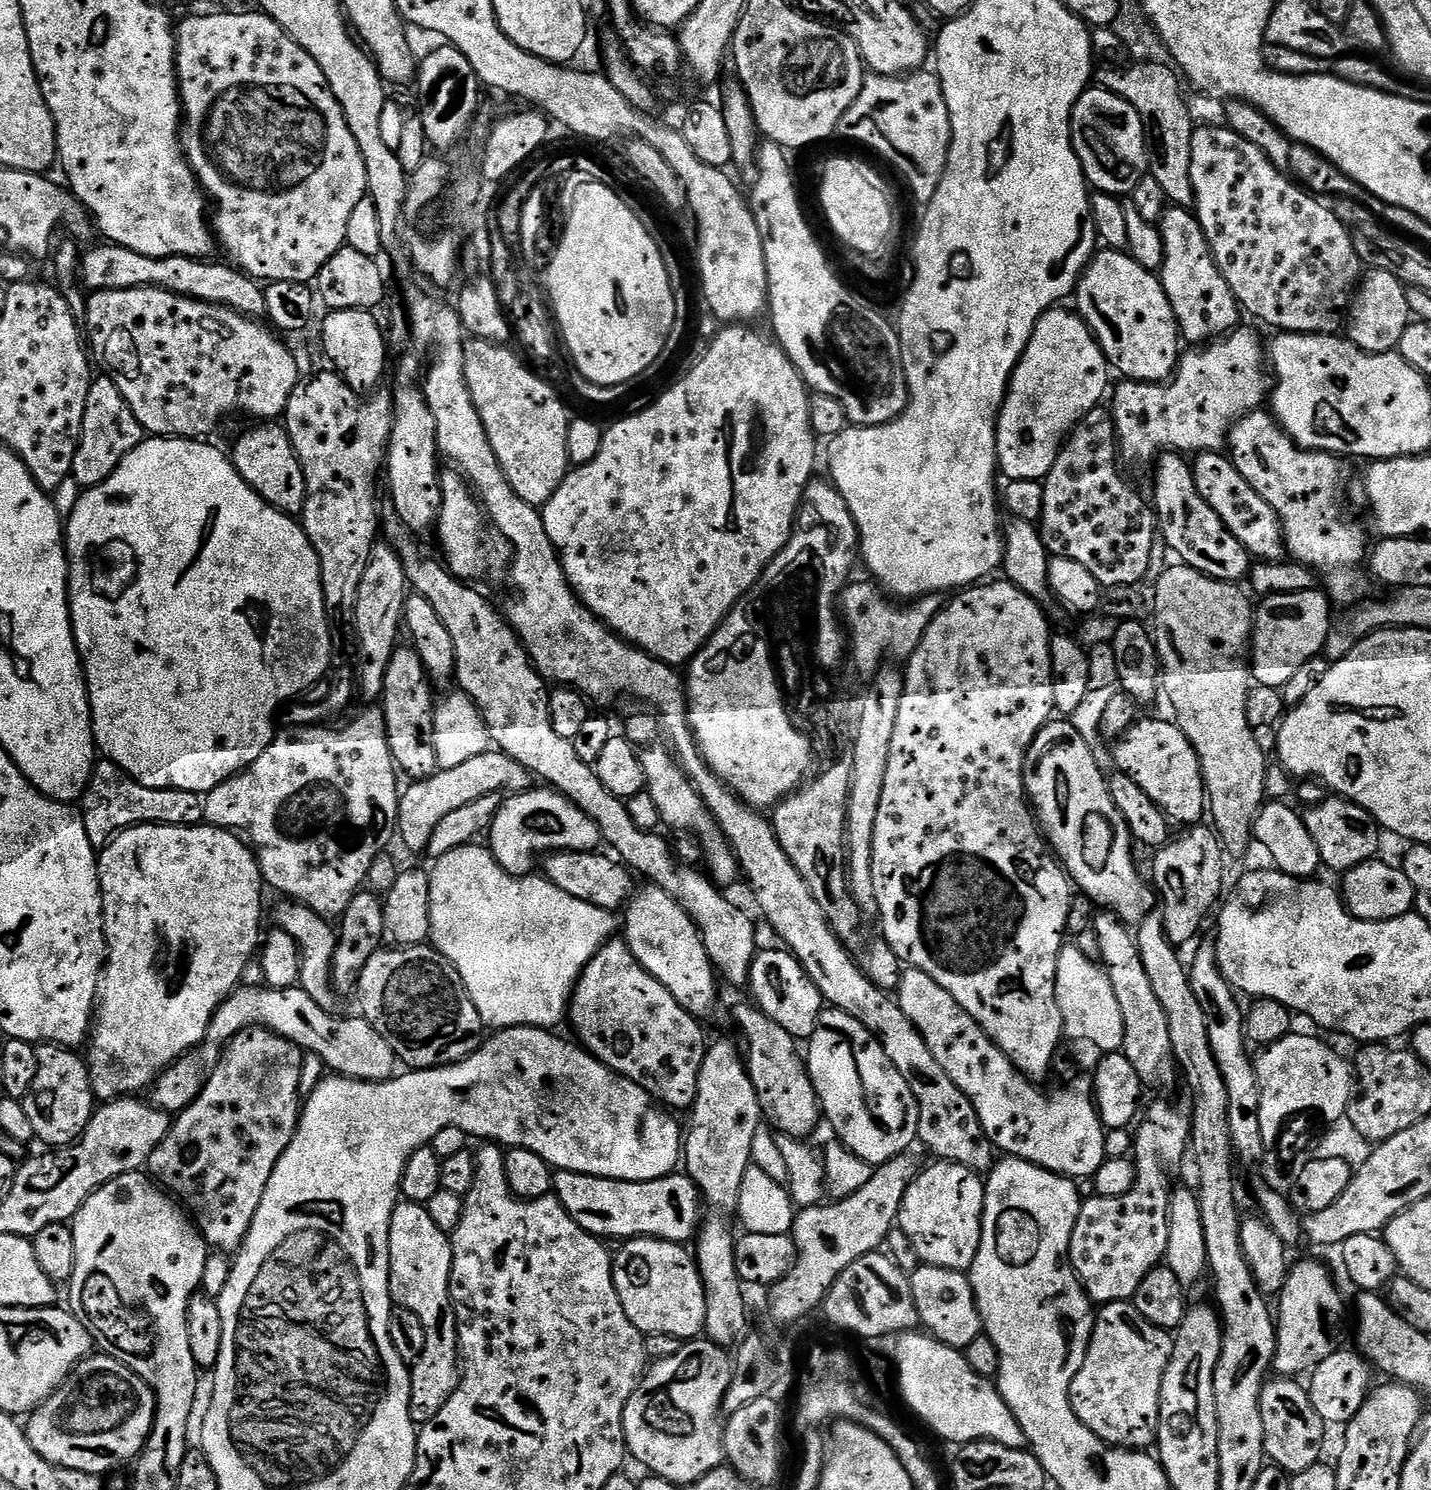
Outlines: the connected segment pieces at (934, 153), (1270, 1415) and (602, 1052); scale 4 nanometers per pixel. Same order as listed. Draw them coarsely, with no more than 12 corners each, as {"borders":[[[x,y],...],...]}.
{"borders":[[[931,71],[865,75],[838,132],[896,152],[927,206],[948,164],[952,131]],[[1299,1379],[1260,1392],[1264,1454],[1295,1474],[1321,1463],[1326,1425]],[[608,940],[572,992],[579,1043],[691,1109],[701,1021]]]}

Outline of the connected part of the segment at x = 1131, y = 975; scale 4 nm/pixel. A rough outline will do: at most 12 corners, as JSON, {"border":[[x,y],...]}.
{"border":[[1104,910],[1099,963],[1141,1085],[1178,1080],[1170,1022],[1133,929]]}

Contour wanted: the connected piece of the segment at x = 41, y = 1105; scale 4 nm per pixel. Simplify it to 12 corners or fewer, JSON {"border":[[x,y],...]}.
{"border":[[36,1048],[22,1100],[33,1137],[76,1143],[98,1107],[85,1057]]}

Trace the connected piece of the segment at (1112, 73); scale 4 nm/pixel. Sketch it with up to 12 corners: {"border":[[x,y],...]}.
{"border":[[1164,62],[1099,69],[1095,83],[1138,110],[1148,175],[1169,205],[1196,203],[1194,123]]}

